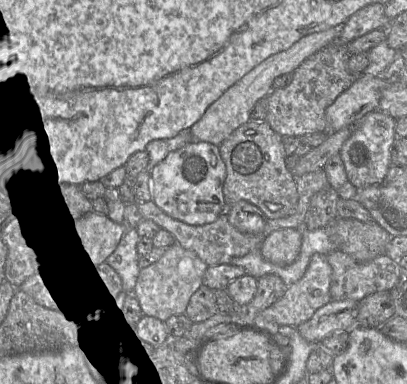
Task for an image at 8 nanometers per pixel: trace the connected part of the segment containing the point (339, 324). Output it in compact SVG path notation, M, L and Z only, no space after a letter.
M333 301L319 308L314 315L297 327L300 335L309 343L321 344L329 335L349 331L356 326L358 302Z

